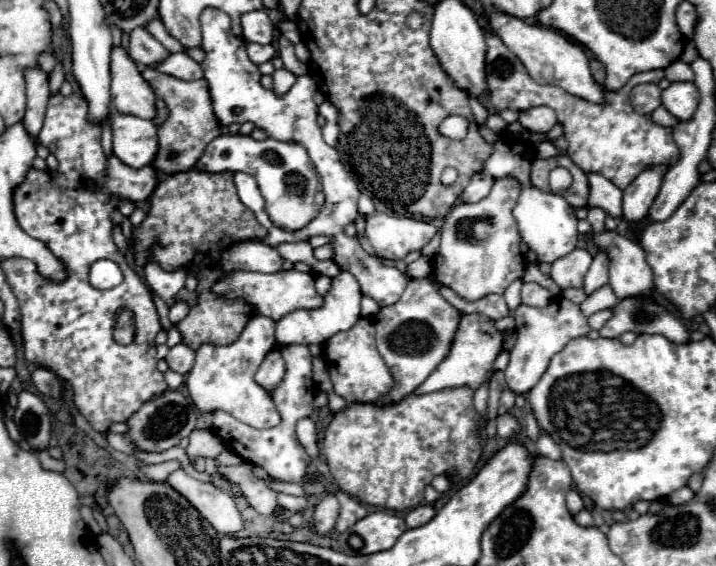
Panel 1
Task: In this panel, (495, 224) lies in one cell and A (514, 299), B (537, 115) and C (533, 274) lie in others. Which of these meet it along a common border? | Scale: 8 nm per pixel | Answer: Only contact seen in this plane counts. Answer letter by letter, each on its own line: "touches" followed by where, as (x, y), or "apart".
A: touches (510, 283)
B: apart
C: touches (523, 270)

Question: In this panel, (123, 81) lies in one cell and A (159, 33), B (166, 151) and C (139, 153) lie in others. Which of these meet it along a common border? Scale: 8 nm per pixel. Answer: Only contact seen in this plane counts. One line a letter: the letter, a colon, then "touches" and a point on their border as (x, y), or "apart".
A: apart
B: touches (147, 82)
C: touches (132, 114)

